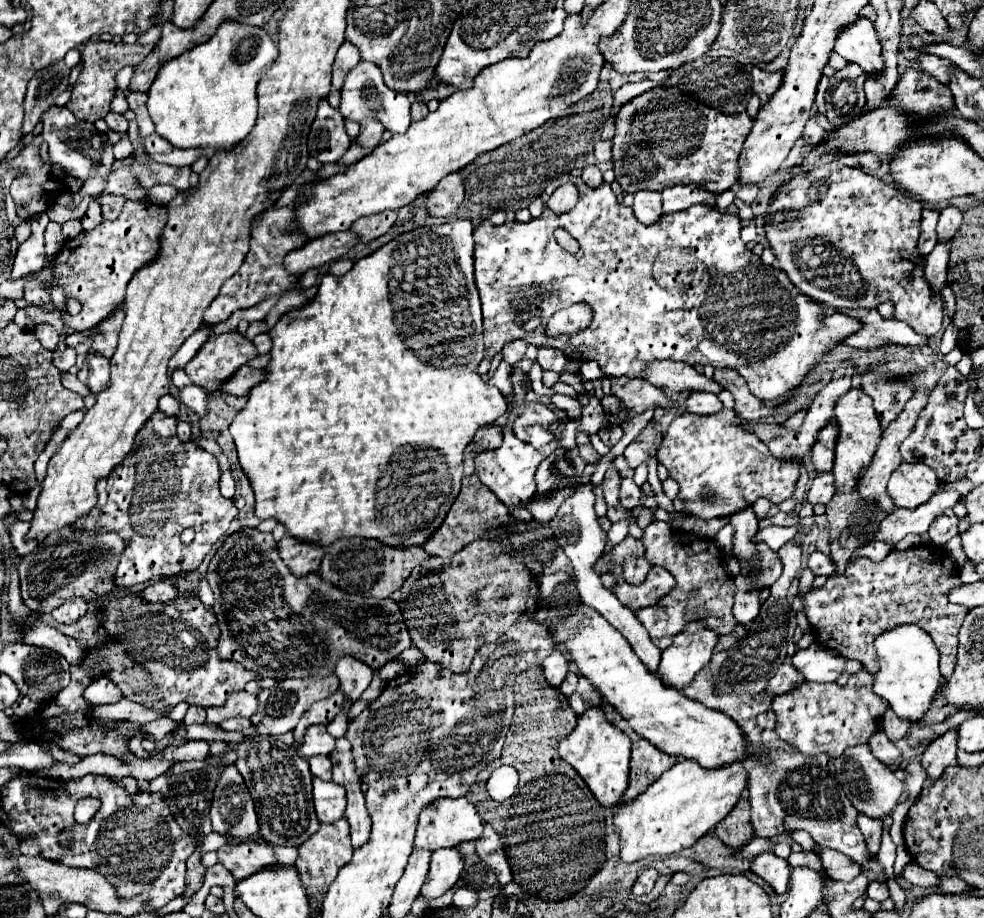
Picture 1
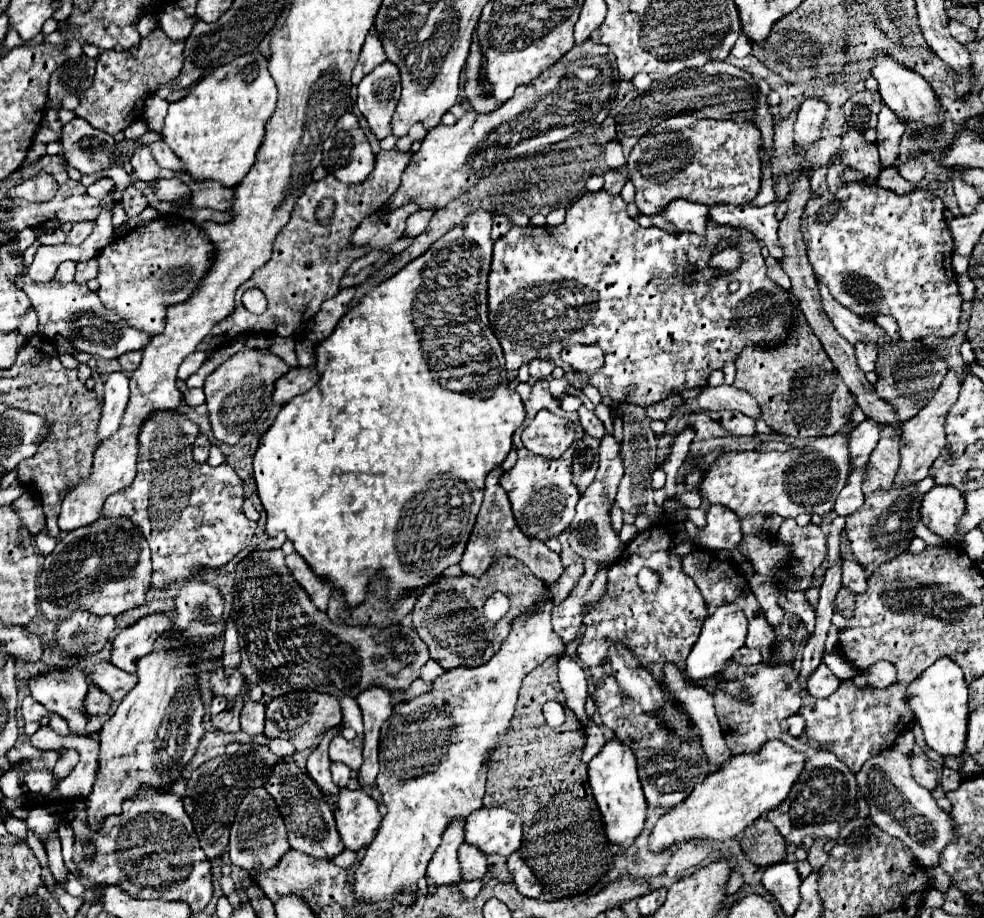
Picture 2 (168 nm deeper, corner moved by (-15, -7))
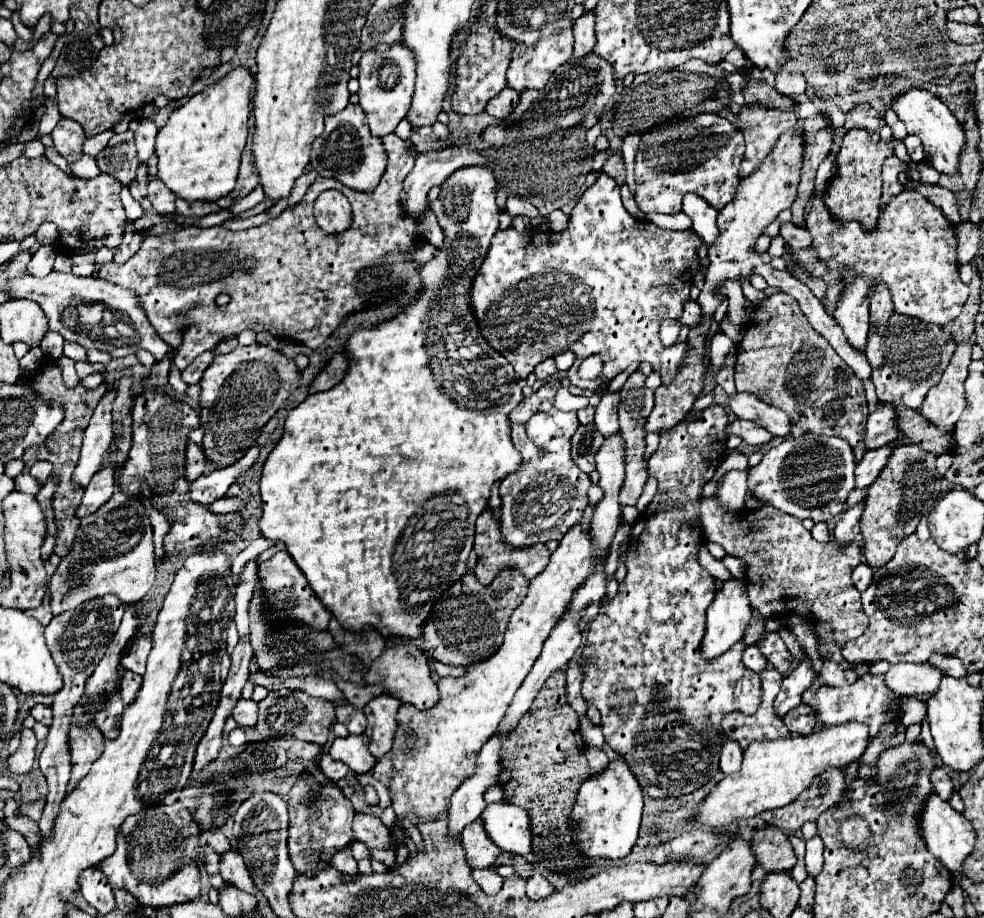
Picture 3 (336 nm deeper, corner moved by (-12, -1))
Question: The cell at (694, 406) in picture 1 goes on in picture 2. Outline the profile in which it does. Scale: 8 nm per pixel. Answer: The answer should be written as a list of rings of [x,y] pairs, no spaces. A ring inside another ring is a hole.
[[[721,412],[721,424],[735,436],[757,434],[753,420],[747,416],[739,416],[739,412]]]

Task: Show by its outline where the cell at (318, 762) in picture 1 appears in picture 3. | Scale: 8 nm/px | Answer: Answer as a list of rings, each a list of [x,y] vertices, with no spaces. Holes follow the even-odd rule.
[[[322,754],[318,758],[318,766],[320,770],[332,780],[332,782],[338,782],[342,780],[346,774],[348,774],[348,766],[344,762],[338,762],[338,760],[332,760],[330,754]]]

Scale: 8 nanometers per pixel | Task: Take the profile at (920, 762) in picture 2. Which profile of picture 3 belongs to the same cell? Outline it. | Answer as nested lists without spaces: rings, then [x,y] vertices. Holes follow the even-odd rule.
[[[936,768],[932,774],[930,774],[930,780],[934,784],[934,790],[940,798],[944,800],[950,800],[950,796],[954,794],[954,784],[952,784],[952,778],[948,776],[946,768]]]

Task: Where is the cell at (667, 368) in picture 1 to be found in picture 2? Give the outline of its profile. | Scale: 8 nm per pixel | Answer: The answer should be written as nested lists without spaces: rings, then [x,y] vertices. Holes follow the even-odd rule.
[[[705,386],[697,394],[697,404],[701,410],[737,410],[745,416],[759,418],[761,410],[753,396],[743,390],[735,390],[733,386]]]

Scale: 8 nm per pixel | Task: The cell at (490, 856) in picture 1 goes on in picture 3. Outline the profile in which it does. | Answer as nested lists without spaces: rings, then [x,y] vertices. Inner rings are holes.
[[[534,870],[534,874],[526,882],[526,894],[532,900],[542,900],[542,898],[554,894],[554,886],[538,870]]]

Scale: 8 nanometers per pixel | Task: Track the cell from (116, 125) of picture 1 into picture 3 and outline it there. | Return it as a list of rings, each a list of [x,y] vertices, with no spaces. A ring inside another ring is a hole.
[[[150,178],[148,182],[148,200],[152,202],[152,208],[162,216],[174,216],[176,214],[176,196],[160,182],[158,178]]]

